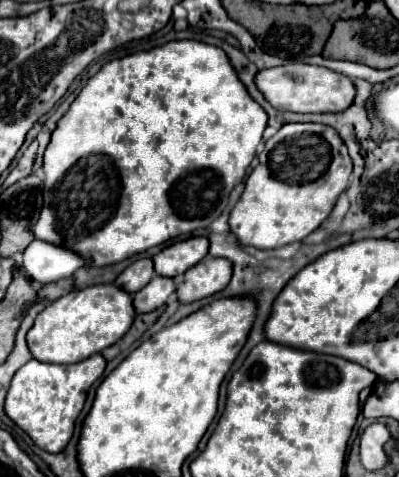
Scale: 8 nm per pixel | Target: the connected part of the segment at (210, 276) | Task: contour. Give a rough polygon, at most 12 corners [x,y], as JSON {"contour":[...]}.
{"contour":[[205,257],[179,277],[179,303],[223,291],[231,281],[227,259]]}

